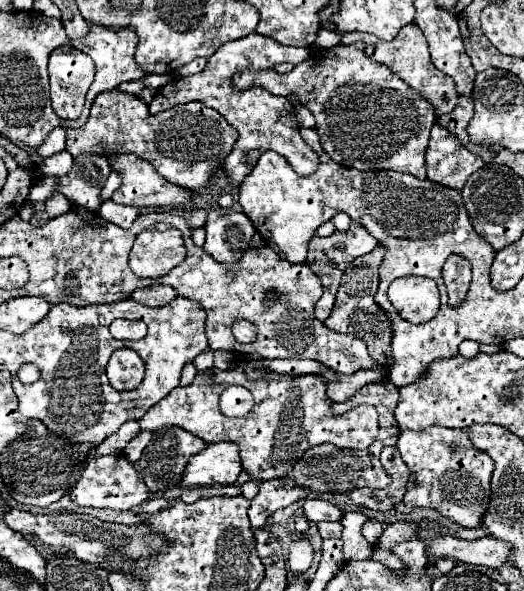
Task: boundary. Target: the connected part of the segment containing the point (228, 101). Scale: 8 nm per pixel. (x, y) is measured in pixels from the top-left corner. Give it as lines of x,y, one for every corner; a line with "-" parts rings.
252,33
246,39
238,39
234,43
224,43
208,59
206,67
200,73
174,79
168,85
160,87
156,91
152,103
148,105
148,111
150,111
150,115
158,115
160,111
166,111
166,109
172,109
176,105
190,103
190,101
202,101
204,105
216,109
240,133
238,141
234,143
230,155
226,157
226,161
222,165
224,173
230,177
230,181
236,187
240,187
244,177
250,175
250,171
256,167
256,163
264,151
276,151
278,155
282,155
290,163
290,167
296,173
310,175
318,167
318,155
314,155
314,151
308,147
308,143
304,143
304,139
300,137
300,125
296,121
294,105
288,99
276,97
276,95
272,95
260,87
236,91
232,85
234,71
240,71
246,67
268,69
268,67
274,67
276,63
284,63
284,61
302,63
308,57
310,57
310,49
286,47
286,45
274,43
274,39
270,39
270,37

